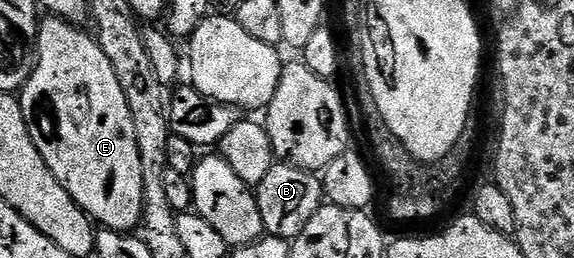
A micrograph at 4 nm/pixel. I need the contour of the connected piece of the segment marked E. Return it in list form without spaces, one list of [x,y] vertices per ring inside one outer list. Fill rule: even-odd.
[[[45,17],[40,20],[37,29],[37,53],[33,64],[33,72],[19,92],[23,117],[31,141],[37,152],[43,157],[47,169],[51,169],[51,173],[55,173],[59,185],[63,185],[67,189],[67,193],[71,193],[71,197],[84,209],[85,214],[93,220],[94,224],[110,231],[129,233],[142,226],[145,213],[143,161],[139,161],[139,145],[135,141],[135,121],[131,121],[131,109],[127,109],[127,97],[123,97],[123,88],[119,85],[119,77],[115,77],[115,69],[111,69],[111,61],[107,61],[107,53],[103,53],[103,49],[99,49],[96,38],[88,30],[86,30],[87,32],[81,30],[85,29],[82,29],[76,23],[68,23],[66,19]]]

